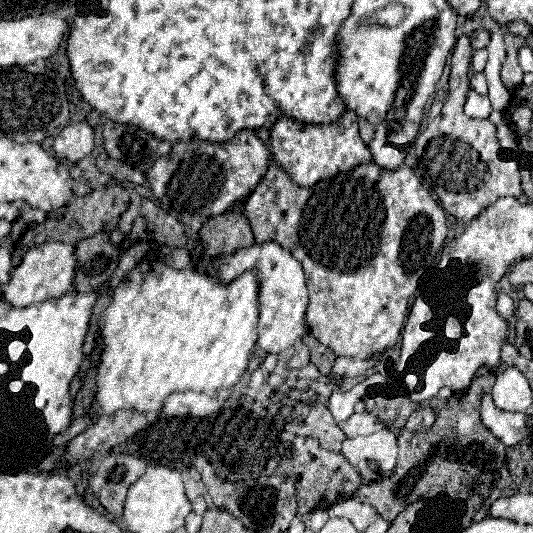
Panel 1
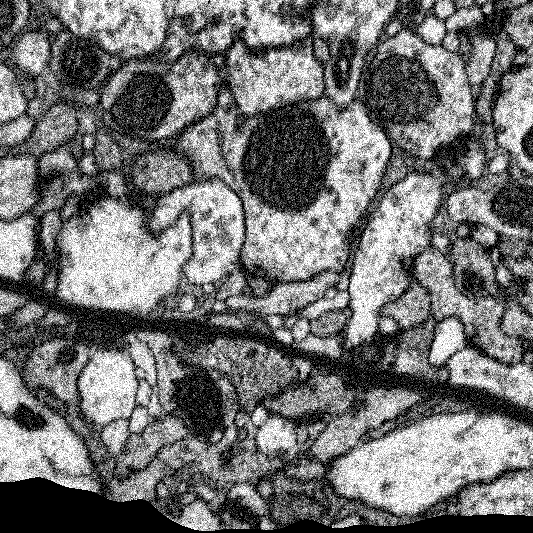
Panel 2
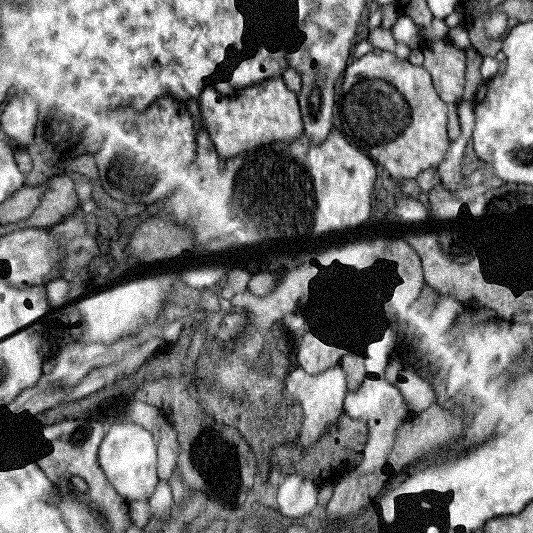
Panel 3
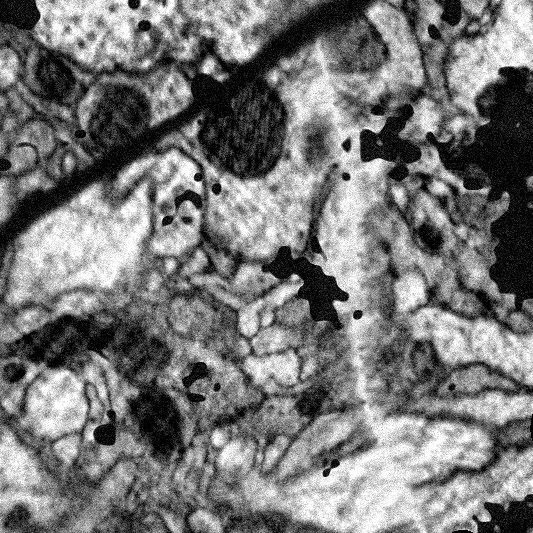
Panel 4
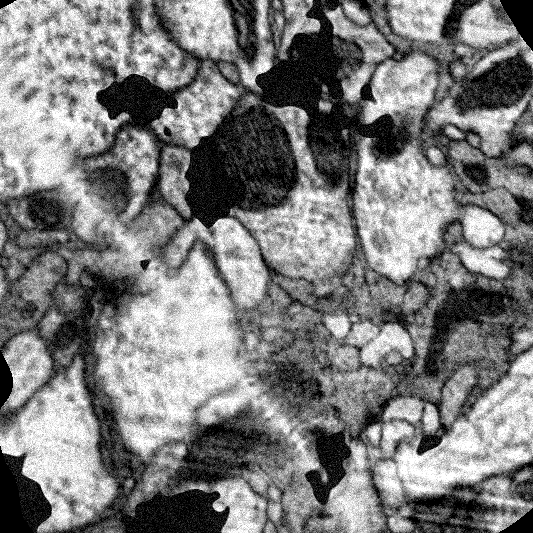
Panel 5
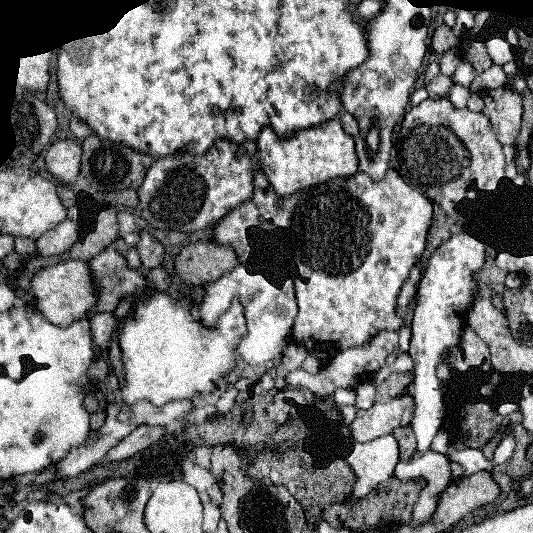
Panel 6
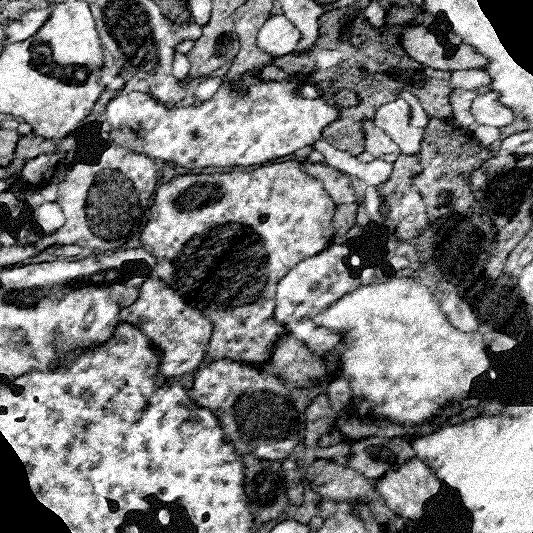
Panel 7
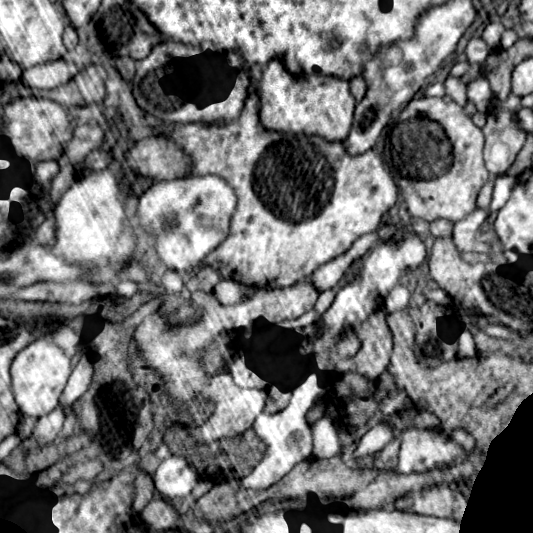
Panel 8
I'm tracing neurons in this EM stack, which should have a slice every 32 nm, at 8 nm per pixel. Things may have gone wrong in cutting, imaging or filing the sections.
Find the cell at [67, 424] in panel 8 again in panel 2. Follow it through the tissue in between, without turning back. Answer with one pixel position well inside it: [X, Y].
[155, 409]

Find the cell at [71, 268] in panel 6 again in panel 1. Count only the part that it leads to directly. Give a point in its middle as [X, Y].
[47, 272]

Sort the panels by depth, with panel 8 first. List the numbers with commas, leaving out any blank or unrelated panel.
8, 3, 6, 2, 4, 7, 1, 5

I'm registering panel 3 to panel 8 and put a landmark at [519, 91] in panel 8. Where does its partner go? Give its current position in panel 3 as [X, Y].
[440, 14]

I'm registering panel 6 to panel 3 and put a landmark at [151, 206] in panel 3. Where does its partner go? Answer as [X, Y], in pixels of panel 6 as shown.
[192, 234]

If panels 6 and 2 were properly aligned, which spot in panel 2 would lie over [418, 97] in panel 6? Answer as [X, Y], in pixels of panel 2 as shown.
[395, 28]

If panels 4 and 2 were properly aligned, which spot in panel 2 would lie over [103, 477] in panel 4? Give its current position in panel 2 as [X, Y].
[149, 460]

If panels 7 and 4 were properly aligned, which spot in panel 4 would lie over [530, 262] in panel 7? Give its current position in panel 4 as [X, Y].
[84, 392]

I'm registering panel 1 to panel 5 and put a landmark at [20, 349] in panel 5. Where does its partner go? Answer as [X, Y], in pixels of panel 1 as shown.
[47, 257]

